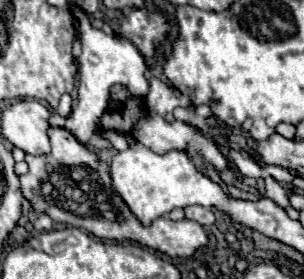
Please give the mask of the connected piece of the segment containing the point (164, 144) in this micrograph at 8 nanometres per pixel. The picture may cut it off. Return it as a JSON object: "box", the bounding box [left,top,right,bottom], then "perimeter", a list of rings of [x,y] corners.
{"box":[132,112,228,172],"perimeter":[[[148,112],[148,116],[144,116],[140,124],[136,124],[132,136],[158,154],[170,150],[186,150],[190,154],[200,154],[202,160],[218,172],[228,166],[228,160],[222,156],[216,144],[182,120],[166,122],[162,116]]]}

